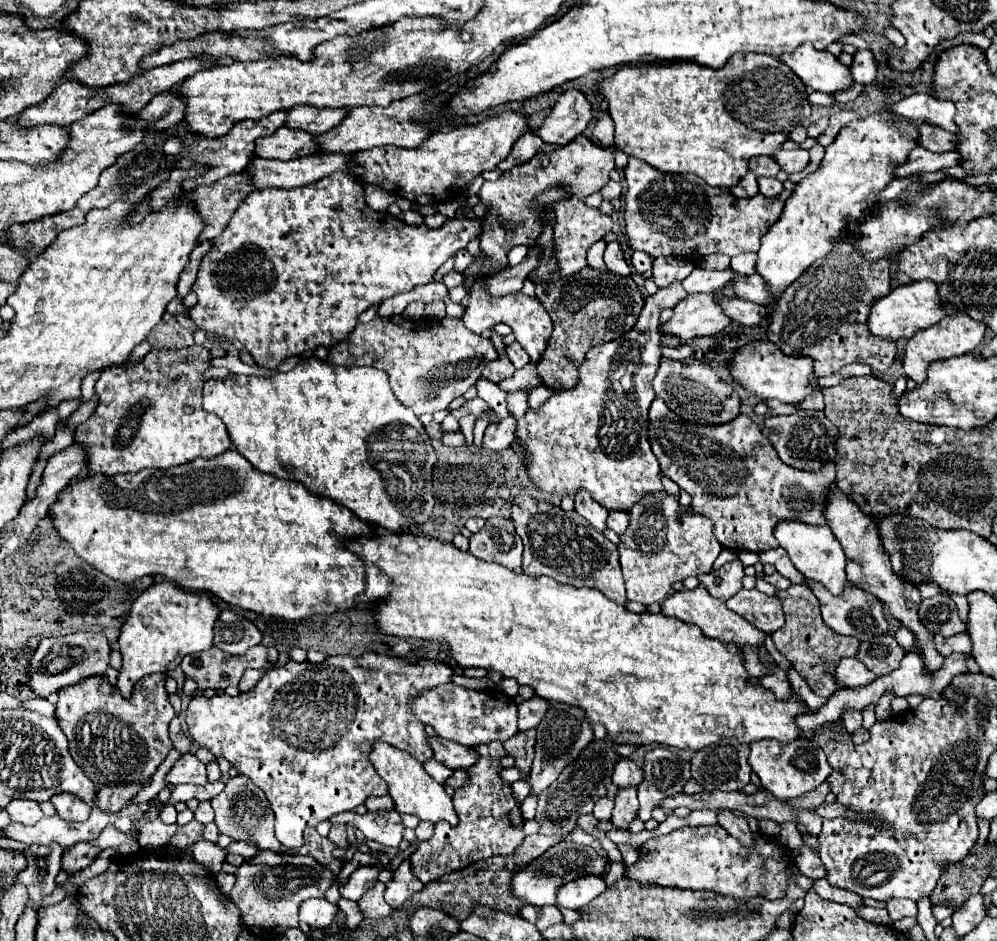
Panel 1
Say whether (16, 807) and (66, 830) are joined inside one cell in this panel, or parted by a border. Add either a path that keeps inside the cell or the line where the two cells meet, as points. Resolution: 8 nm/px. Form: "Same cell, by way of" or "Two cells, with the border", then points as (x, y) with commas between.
Two cells, with the border (12, 822), (22, 823), (23, 825), (34, 825), (35, 823), (37, 823), (37, 821), (40, 821), (44, 816)

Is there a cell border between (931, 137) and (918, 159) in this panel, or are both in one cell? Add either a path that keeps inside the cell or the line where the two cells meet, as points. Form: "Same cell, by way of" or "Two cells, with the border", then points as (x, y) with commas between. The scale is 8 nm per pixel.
Two cells, with the border (918, 146), (924, 147), (925, 149), (928, 149), (929, 151), (938, 154), (955, 150)

